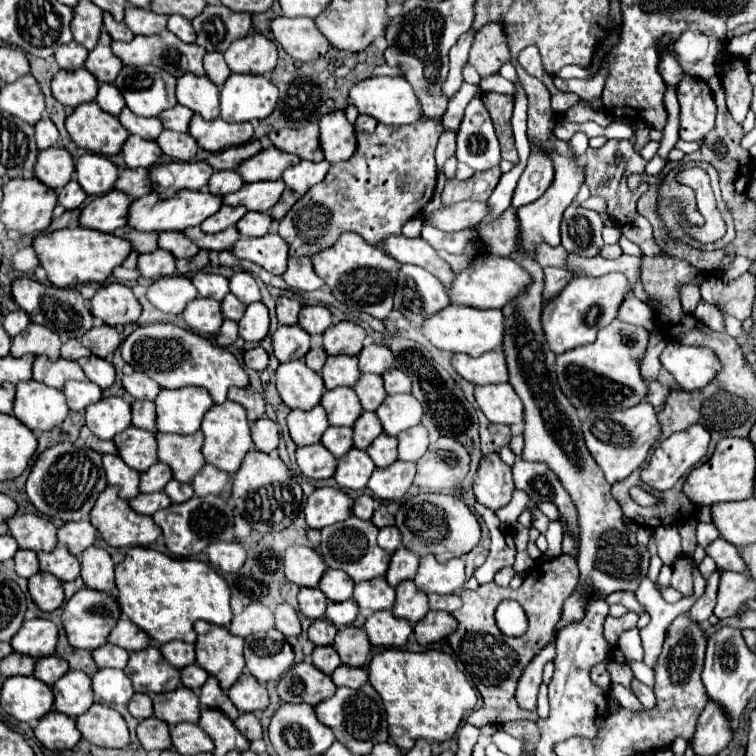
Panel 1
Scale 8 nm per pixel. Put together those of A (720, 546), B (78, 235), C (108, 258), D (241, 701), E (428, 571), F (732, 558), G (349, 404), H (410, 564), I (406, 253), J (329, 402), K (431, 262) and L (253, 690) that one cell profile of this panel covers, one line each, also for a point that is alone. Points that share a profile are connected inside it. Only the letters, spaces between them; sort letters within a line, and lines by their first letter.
A F
B C
D L
E
G J
H
I K

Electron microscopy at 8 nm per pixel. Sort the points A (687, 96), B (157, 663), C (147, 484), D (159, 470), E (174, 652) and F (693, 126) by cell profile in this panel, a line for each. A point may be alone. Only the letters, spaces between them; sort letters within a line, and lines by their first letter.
A F
B
C D
E

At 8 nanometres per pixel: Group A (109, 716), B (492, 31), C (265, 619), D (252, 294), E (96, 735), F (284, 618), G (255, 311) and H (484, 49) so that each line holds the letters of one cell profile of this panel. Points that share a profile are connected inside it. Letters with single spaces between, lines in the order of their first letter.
A E
B H
C
D
F
G

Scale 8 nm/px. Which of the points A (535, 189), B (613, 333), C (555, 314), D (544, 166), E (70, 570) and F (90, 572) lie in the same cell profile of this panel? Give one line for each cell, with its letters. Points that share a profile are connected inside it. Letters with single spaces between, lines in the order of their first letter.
A D
B
C
E
F

